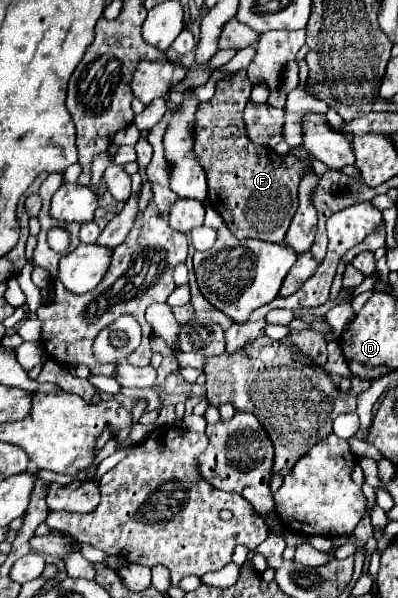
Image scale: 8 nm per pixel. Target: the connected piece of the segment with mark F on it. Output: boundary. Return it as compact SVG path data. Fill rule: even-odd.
M238 71L238 75L232 81L220 81L216 85L216 93L210 101L200 103L196 109L196 127L194 127L194 153L198 157L198 163L204 167L208 177L208 193L212 207L222 215L226 227L232 231L236 239L262 239L272 243L282 243L284 235L290 227L290 221L298 207L298 183L300 175L308 167L312 167L310 161L302 161L288 155L278 155L272 149L264 145L256 145L246 135L242 111L250 97L252 85L248 83L246 71Z

